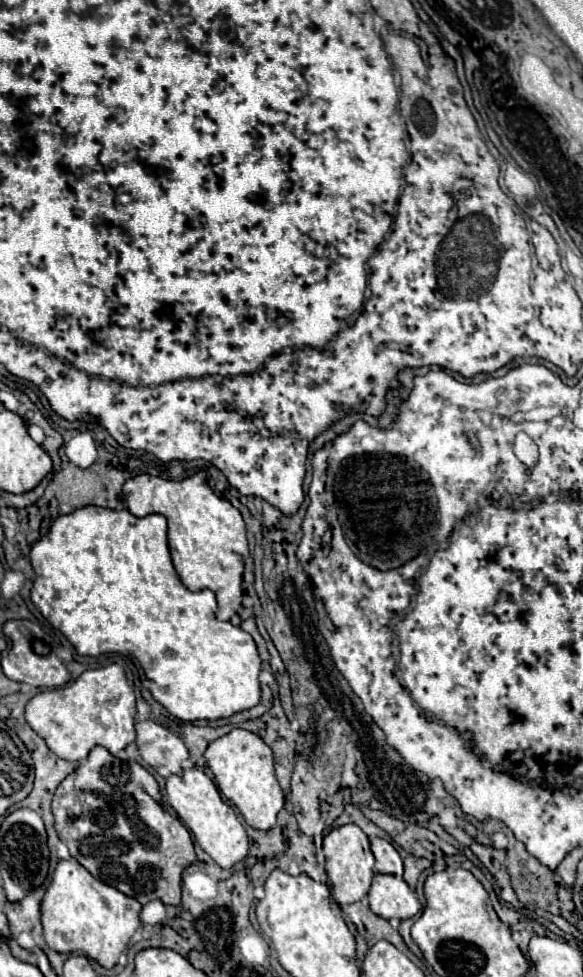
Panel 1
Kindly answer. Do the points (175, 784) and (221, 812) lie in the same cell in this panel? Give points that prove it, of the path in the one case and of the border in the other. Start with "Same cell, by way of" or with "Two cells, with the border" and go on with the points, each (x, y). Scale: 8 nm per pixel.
Same cell, by way of (221, 810)

